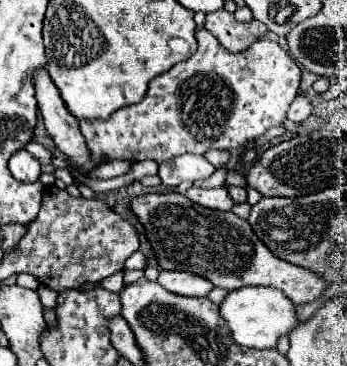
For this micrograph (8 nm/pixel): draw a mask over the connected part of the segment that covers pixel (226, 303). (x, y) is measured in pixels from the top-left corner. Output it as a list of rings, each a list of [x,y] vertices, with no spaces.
[[[245,286],[227,292],[219,304],[219,314],[229,326],[233,340],[247,348],[275,348],[279,338],[297,326],[293,302],[283,292],[265,286]]]

